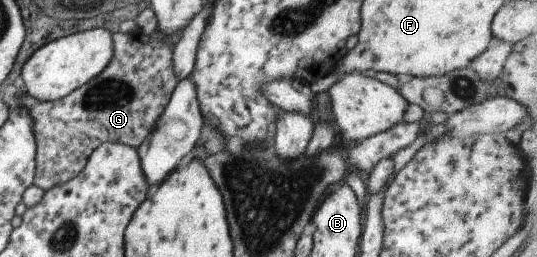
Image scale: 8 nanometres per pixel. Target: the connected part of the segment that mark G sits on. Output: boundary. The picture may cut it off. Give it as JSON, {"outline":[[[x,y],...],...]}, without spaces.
{"outline":[[[155,28],[150,34],[140,32],[113,34],[113,59],[109,65],[81,87],[59,101],[42,102],[31,97],[24,89],[21,91],[21,105],[29,109],[33,119],[36,145],[36,172],[34,185],[44,192],[52,187],[67,183],[77,177],[85,167],[89,156],[103,143],[123,143],[136,149],[155,129],[157,119],[163,115],[172,91],[178,84],[173,71],[173,49],[176,42],[166,40]]]}

